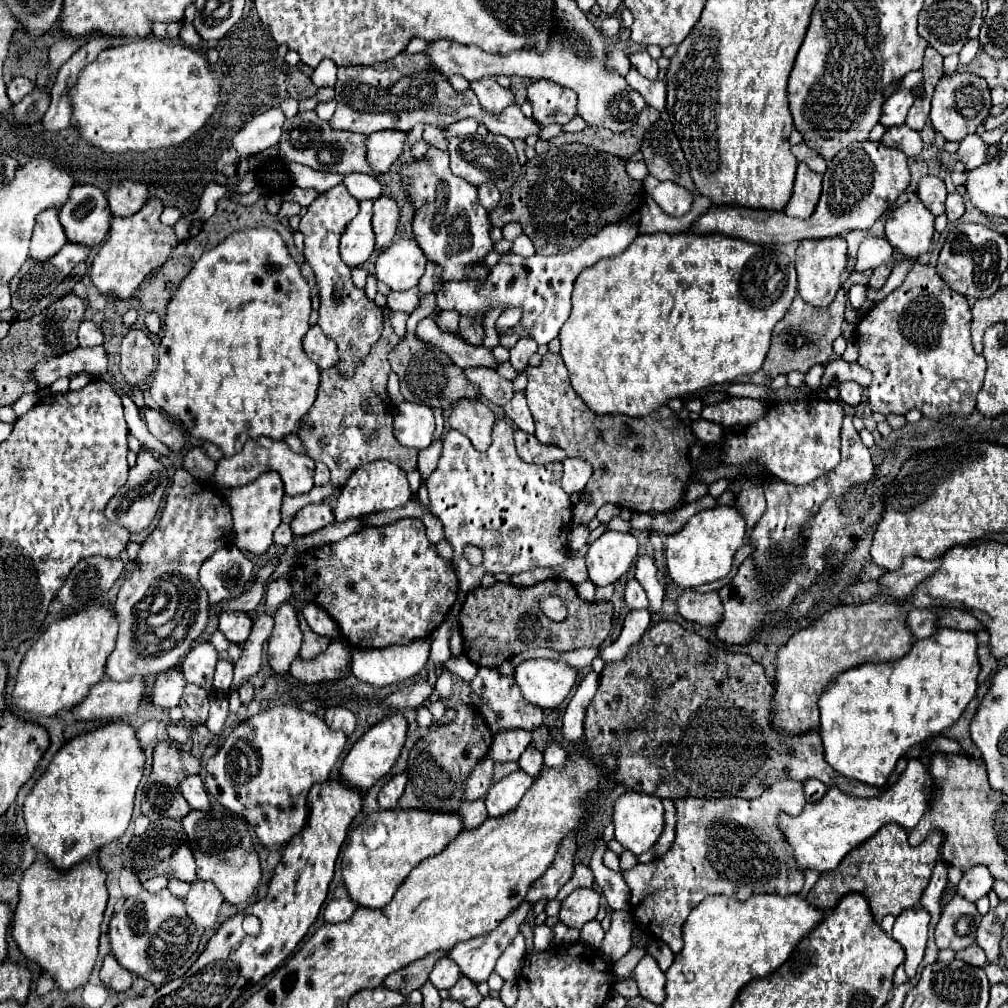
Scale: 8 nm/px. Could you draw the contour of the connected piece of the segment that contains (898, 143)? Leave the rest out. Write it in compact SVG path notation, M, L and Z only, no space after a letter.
M908 125L886 129L882 143L894 149L900 149L908 157L918 157L922 153L922 137L918 131L908 129Z

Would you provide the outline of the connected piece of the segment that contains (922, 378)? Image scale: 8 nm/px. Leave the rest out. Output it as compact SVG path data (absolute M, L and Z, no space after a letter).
M916 263L906 281L896 287L886 299L878 301L858 323L858 363L872 371L872 383L868 387L868 401L874 413L906 415L918 409L924 417L940 421L942 417L970 417L976 409L976 393L984 381L986 361L976 355L970 341L970 305L964 295L952 291L934 267Z

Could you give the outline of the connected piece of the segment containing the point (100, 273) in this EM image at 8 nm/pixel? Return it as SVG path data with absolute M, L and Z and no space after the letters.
M150 199L136 215L112 219L108 237L90 265L90 281L100 293L112 293L120 299L130 299L142 281L168 261L178 241L172 227L166 227L158 221L162 209L164 205L160 199Z

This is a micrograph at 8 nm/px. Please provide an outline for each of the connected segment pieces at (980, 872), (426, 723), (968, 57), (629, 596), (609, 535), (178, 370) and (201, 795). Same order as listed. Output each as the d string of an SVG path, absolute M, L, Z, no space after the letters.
M976 865L964 873L962 881L958 883L958 893L968 901L976 903L978 899L990 893L992 885L994 885L994 877L988 873L988 869L984 865Z
M420 707L420 709L418 709L416 723L418 723L418 731L422 731L422 733L434 723L434 719L432 719L432 715L430 715L430 711L428 711L426 707Z
M978 39L968 41L968 43L962 47L962 51L960 51L960 63L962 63L962 65L968 65L968 63L976 57L978 51L980 51L980 43L978 43Z
M630 579L626 583L626 589L624 589L624 601L630 609L646 609L648 607L648 599L646 599L646 593L644 589L640 587L640 583L636 579Z
M606 531L586 553L588 575L594 585L610 585L618 581L638 557L638 541L632 533Z
M266 227L246 229L246 231L230 235L218 247L206 251L196 261L196 265L186 275L186 279L180 283L172 301L168 303L166 317L164 317L164 337L162 337L160 349L158 349L158 367L156 367L152 383L150 383L150 393L152 393L154 403L168 417L180 421L190 437L210 441L216 447L220 447L224 457L232 457L232 455L240 453L240 449L244 447L246 441L256 441L258 437L270 437L274 441L282 441L286 435L290 435L298 429L298 421L314 405L316 391L318 391L318 385L320 385L320 369L302 351L302 337L310 327L308 317L310 317L310 287L304 281L304 277L300 275L300 267L292 259L292 255L288 253L288 247L282 241L282 237L276 231L266 229Z
M192 775L192 777L186 777L180 785L180 793L184 795L184 799L188 801L190 809L208 809L210 803L208 803L208 793L204 789L204 783L200 781L198 775Z

